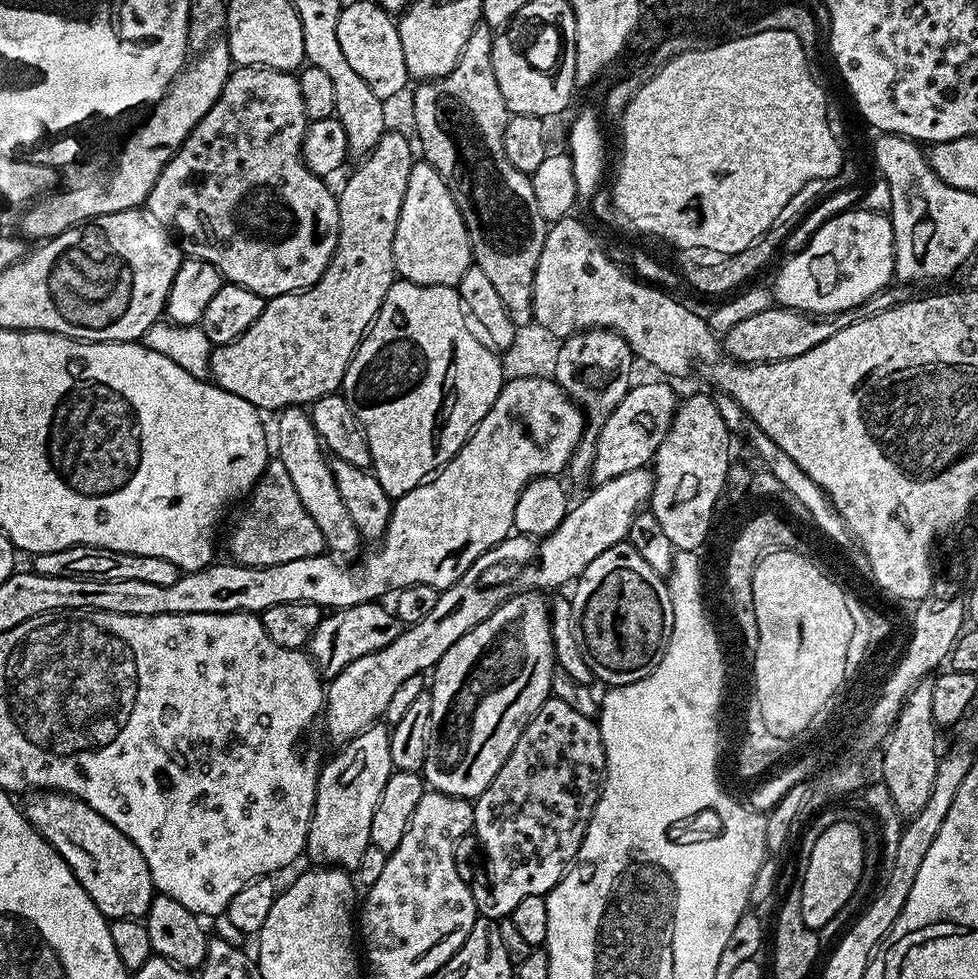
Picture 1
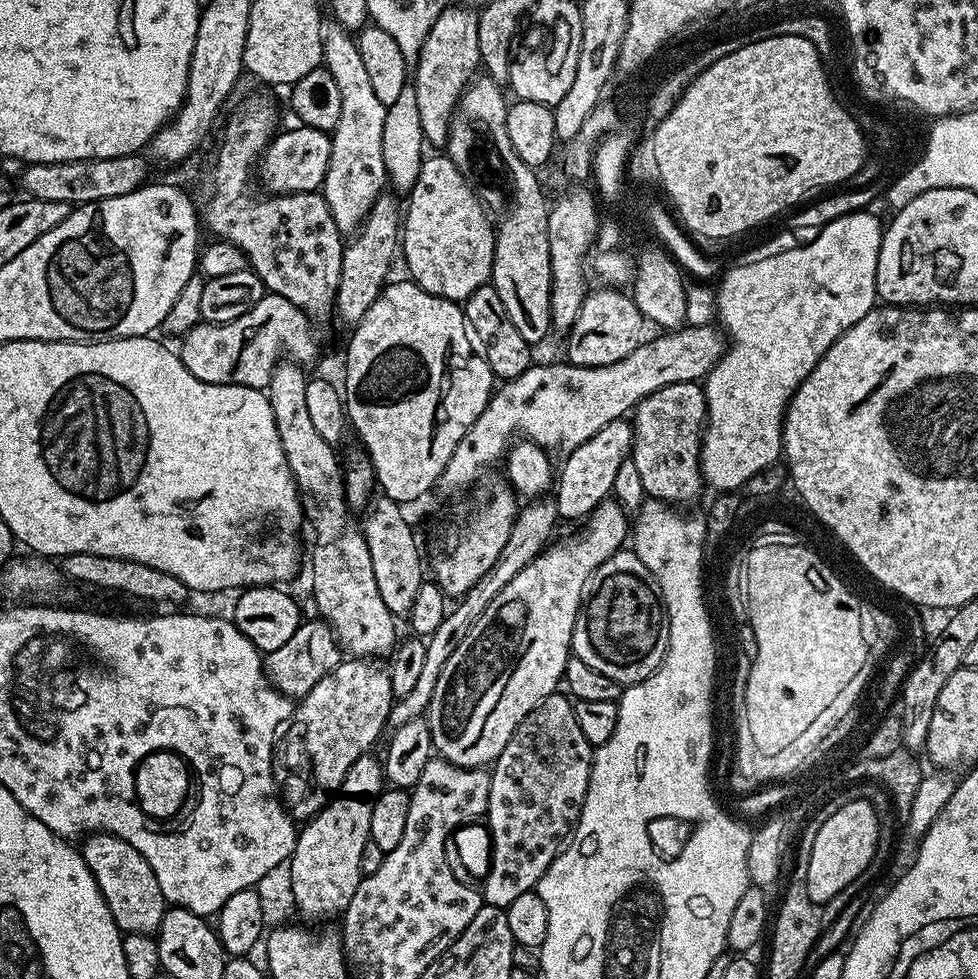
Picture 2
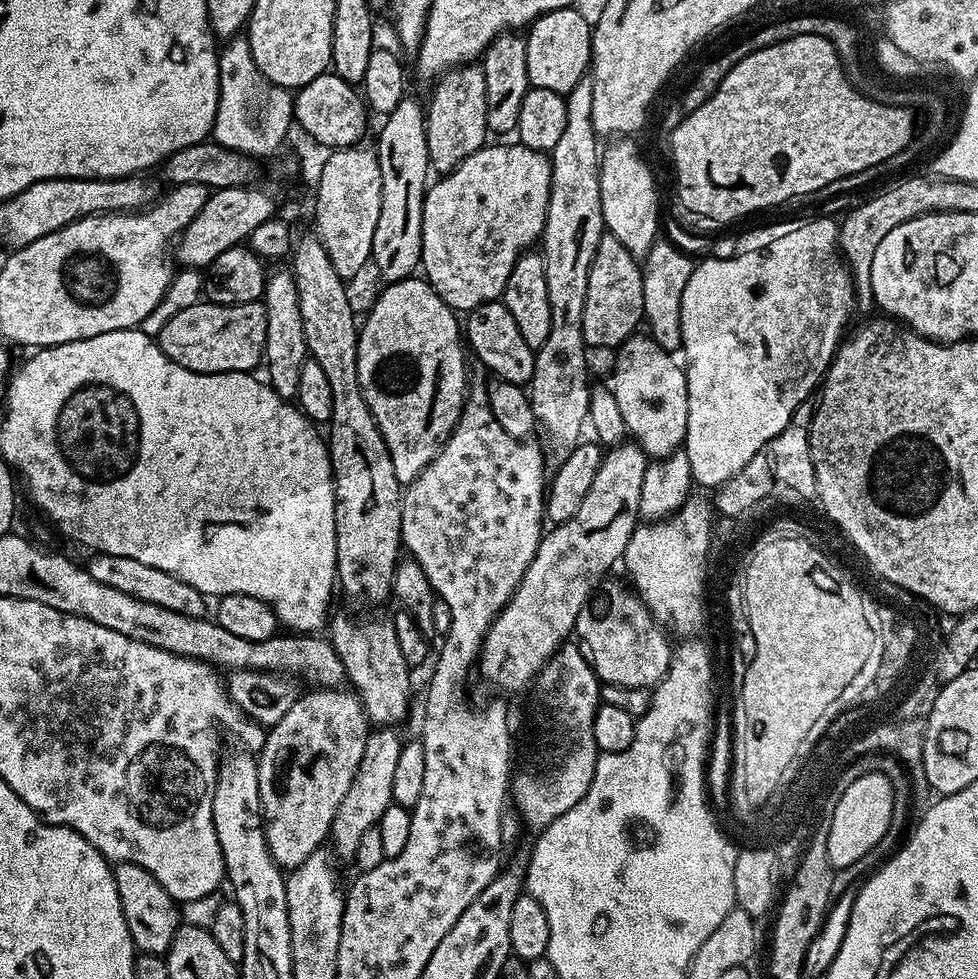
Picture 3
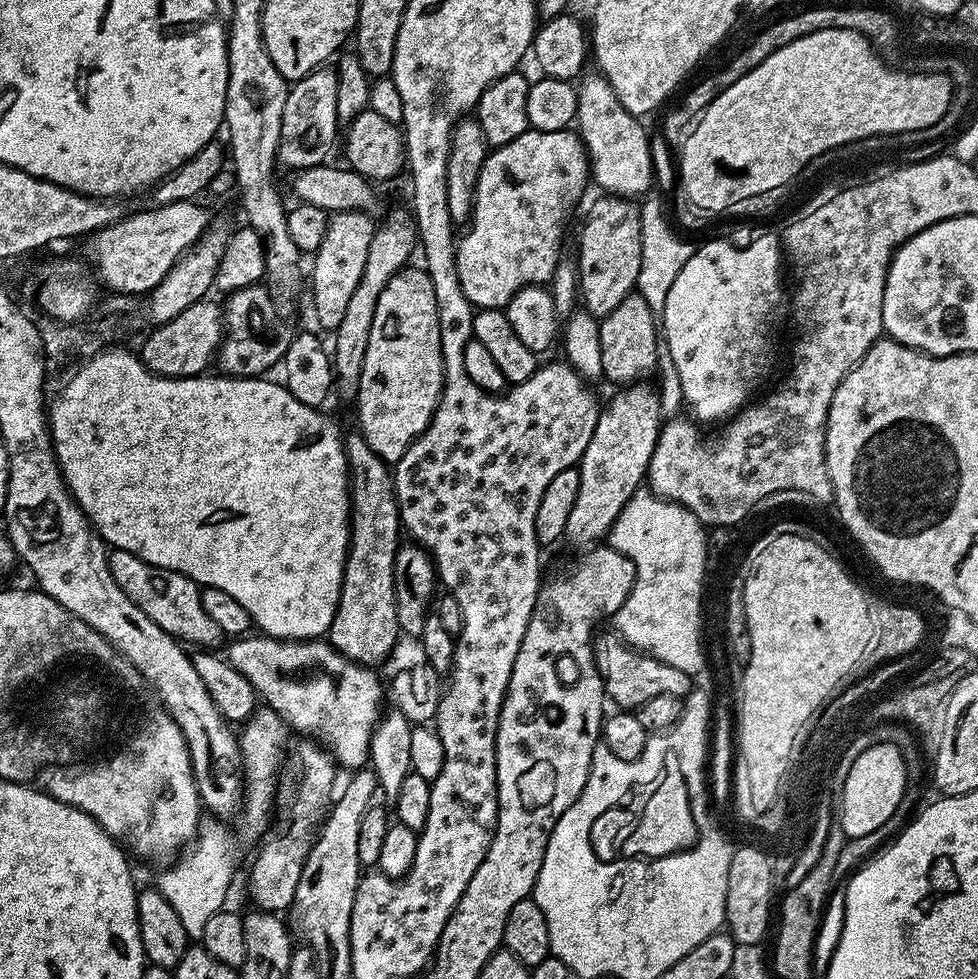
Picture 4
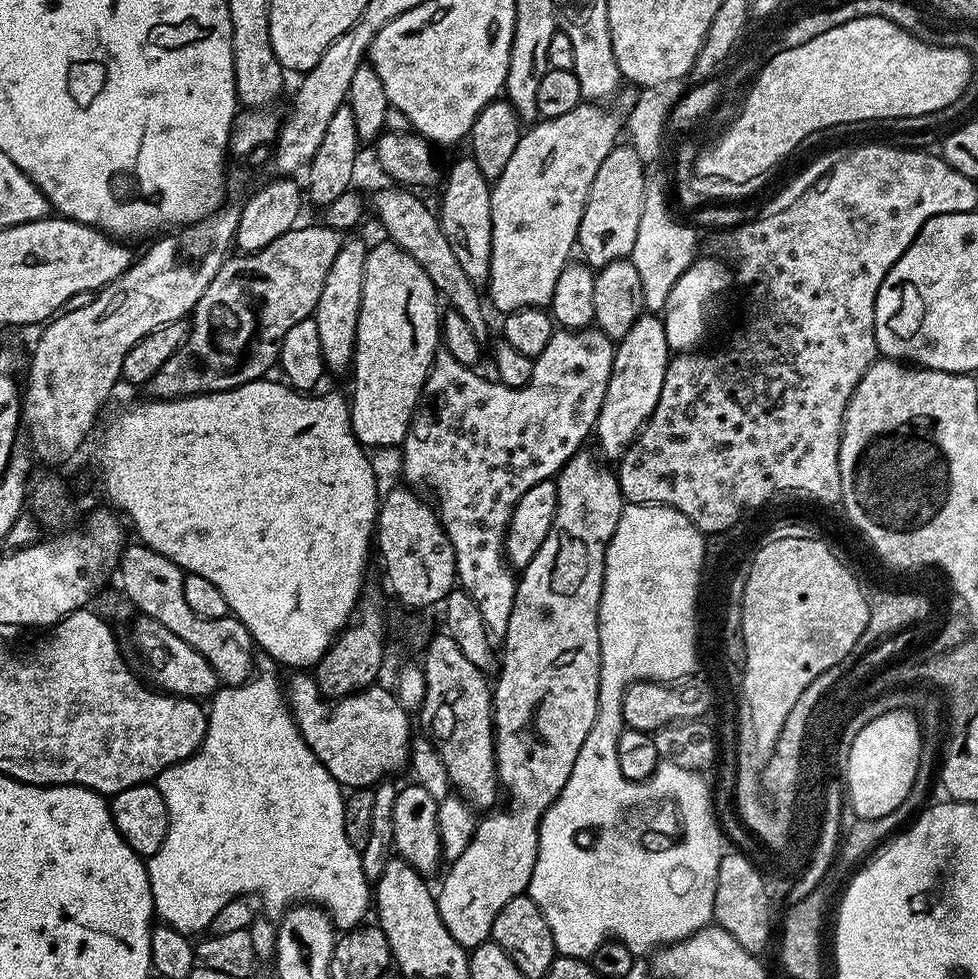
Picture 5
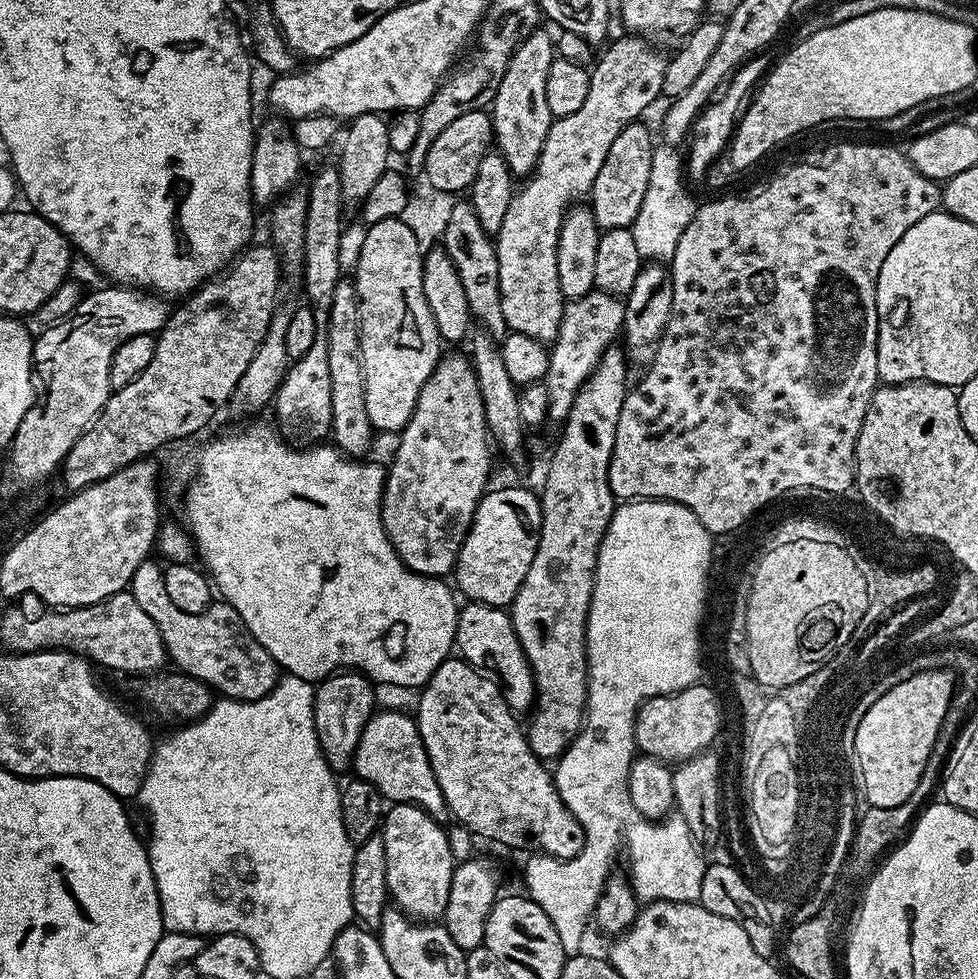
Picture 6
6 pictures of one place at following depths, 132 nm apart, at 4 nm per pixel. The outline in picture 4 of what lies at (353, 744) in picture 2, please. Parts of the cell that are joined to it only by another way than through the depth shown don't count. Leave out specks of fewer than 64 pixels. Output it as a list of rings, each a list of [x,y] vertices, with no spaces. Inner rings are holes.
[[[308,738],[301,739],[299,742],[301,744],[296,744],[293,748],[291,745],[290,751],[287,753],[286,772],[288,768],[288,777],[285,780],[283,777],[278,784],[278,799],[274,804],[274,812],[277,817],[281,816],[281,820],[276,824],[276,833],[265,838],[264,845],[257,850],[256,857],[252,860],[252,869],[248,872],[248,896],[256,903],[253,905],[261,912],[284,914],[291,909],[294,890],[298,890],[298,878],[302,878],[302,866],[306,862],[308,851],[312,848],[313,833],[317,831],[318,821],[334,796],[332,787],[336,784],[338,765],[332,759],[331,752]]]

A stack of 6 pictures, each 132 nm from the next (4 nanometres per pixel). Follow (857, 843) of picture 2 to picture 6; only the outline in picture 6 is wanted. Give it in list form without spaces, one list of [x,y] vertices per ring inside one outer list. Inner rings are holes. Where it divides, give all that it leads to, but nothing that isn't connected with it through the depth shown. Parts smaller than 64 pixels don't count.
[[[951,671],[920,672],[889,689],[866,710],[857,728],[854,750],[858,780],[866,790],[871,807],[898,806],[914,793],[938,738],[953,691]]]

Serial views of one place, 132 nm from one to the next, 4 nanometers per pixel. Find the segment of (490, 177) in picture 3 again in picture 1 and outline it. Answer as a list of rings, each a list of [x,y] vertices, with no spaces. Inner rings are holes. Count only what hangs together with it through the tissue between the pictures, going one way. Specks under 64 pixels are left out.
[[[427,162],[413,163],[410,182],[406,182],[406,198],[402,198],[402,214],[398,214],[398,230],[394,230],[394,262],[396,276],[426,286],[459,285],[462,274],[473,267],[472,247],[462,214],[448,189],[448,181],[443,180]]]

